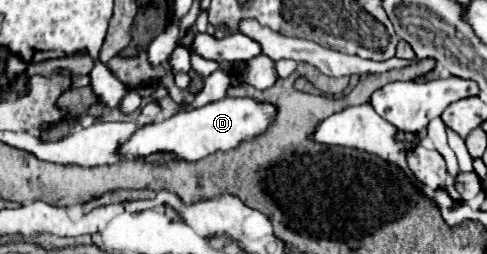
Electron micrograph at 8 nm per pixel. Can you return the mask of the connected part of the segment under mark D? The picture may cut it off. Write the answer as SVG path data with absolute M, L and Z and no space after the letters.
M222 98L192 112L178 112L168 120L152 122L138 128L124 144L118 146L118 152L124 160L138 160L152 154L174 154L180 160L196 162L206 158L208 154L230 150L242 140L250 140L262 134L270 126L274 114L274 106L266 102L256 102L252 98Z

